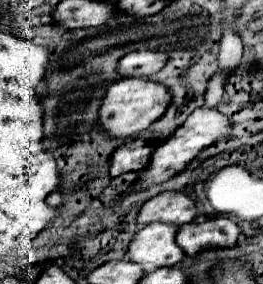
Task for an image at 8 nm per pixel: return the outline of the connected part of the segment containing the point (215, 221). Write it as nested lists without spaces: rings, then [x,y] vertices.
[[[212,217],[204,223],[184,223],[178,227],[176,243],[186,255],[196,255],[202,247],[232,247],[240,235],[240,229],[228,217]]]

